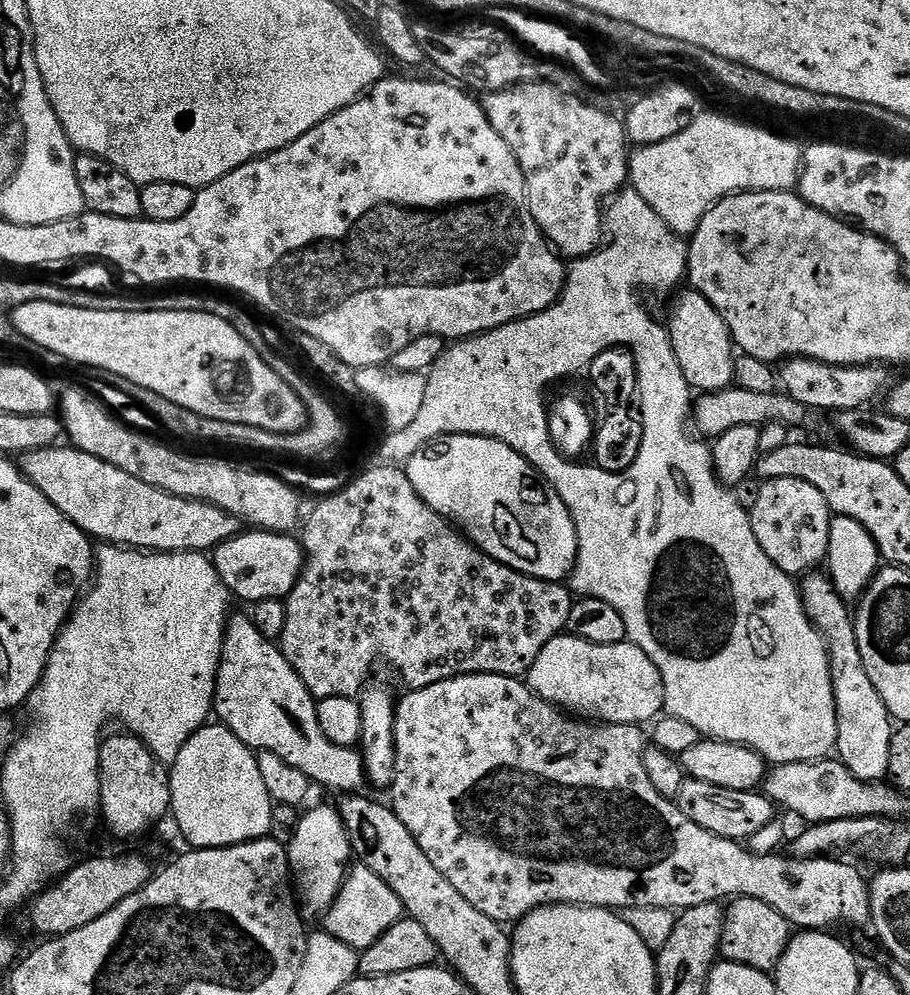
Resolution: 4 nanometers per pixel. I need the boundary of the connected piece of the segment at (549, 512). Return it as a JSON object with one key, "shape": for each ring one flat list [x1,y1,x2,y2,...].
{"shape":[[441,436,411,456,406,462,406,471,422,502,459,529,490,558,539,580,564,582,571,577,576,566,578,538,570,510,566,510,566,502,548,487,532,464,526,462,522,454,510,450,510,446,485,436]]}

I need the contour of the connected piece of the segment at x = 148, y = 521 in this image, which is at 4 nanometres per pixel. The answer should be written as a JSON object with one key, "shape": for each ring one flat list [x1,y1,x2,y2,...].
{"shape":[[71,446,25,452,19,457,18,467,29,482,38,486,38,490,42,490,42,494,46,494,46,498,50,498,50,502,54,502,54,506,58,506,58,510,62,510,62,514,66,514,70,522,74,522,74,526,81,528,93,541,103,542,108,546,123,546,143,550,148,554,158,552,208,554,222,542,237,535,242,528,241,521,226,514,226,510,218,506,204,504,201,500,187,500,158,490,154,486,146,486,146,482,134,478,134,474,126,474,126,470,118,470,118,466,110,466,110,462,102,462,102,458,94,458,94,454,86,454]]}

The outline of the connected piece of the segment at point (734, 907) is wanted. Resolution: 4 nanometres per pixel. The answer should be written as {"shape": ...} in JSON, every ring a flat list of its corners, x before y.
{"shape":[[741,896,733,899,724,913,720,955,724,960,772,974,780,965,782,954,793,935,792,925,786,918,782,918,782,914,778,914,778,910,774,910,774,906,766,906,766,902,758,902,758,898]]}

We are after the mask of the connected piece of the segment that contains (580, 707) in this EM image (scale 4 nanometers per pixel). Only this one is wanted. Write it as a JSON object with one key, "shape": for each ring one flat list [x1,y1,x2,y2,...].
{"shape":[[571,634,555,636,553,640,546,642,542,654,538,654,534,666,526,674,526,683,547,704,555,704,565,713,575,714,588,722,644,726,647,725,647,720,655,721,665,711,664,683,660,671,656,669,654,662,650,662,645,652,631,642,598,646,594,642,586,642]]}

